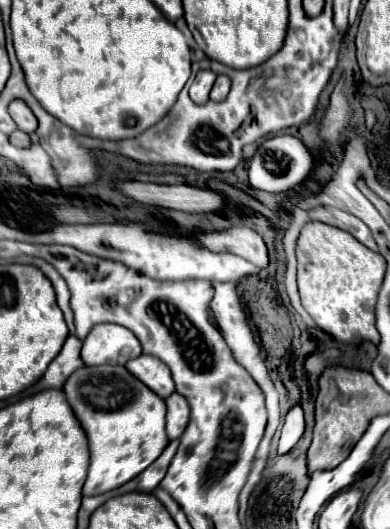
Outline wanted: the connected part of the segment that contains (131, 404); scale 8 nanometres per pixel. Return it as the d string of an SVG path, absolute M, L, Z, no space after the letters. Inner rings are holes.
M120 365L82 367L76 373L72 373L72 377L66 381L64 393L76 417L80 419L82 427L86 429L90 443L90 469L88 469L88 479L84 483L84 495L100 495L124 485L126 481L142 473L148 465L152 465L166 449L168 437L164 429L164 413L166 413L164 399L154 395L142 381L130 375L126 367Z

